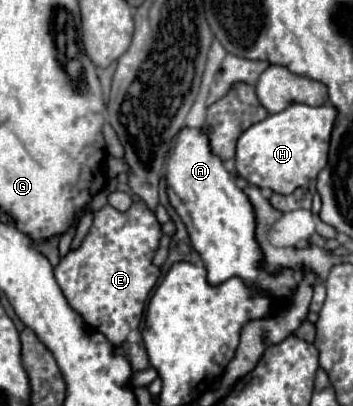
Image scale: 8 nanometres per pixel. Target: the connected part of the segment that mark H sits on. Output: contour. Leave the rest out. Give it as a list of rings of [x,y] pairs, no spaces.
[[[291,104],[289,108],[269,114],[265,120],[253,124],[237,142],[235,172],[257,188],[271,188],[277,194],[291,194],[295,188],[305,188],[309,180],[327,164],[329,140],[335,126],[337,110],[331,104],[307,106]]]

